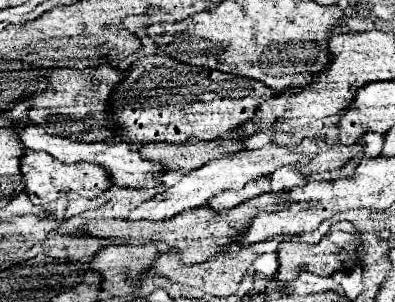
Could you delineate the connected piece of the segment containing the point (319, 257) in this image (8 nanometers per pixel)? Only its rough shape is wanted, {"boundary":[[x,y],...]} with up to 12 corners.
{"boundary":[[333,223],[315,245],[281,241],[275,279],[331,275],[357,261],[359,235]]}

